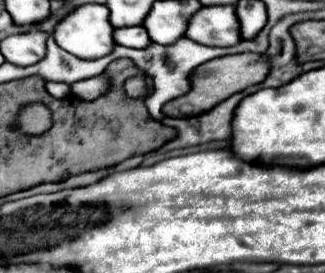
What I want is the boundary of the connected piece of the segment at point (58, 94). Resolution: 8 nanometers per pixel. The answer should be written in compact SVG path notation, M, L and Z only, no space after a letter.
M47 82L45 84L47 92L53 96L53 98L65 98L69 96L69 84L57 84L57 82Z

